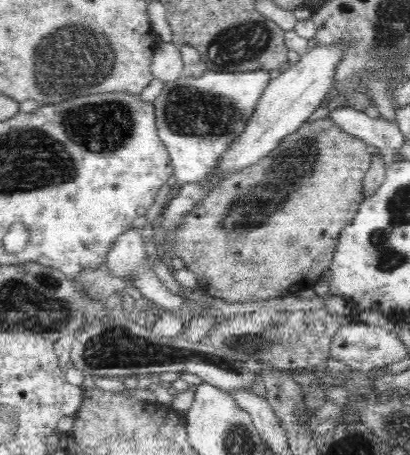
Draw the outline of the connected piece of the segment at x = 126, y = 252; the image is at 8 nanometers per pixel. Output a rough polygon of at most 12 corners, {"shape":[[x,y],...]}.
{"shape":[[123,232],[107,252],[113,276],[130,278],[159,313],[190,306],[159,281],[143,235]]}

